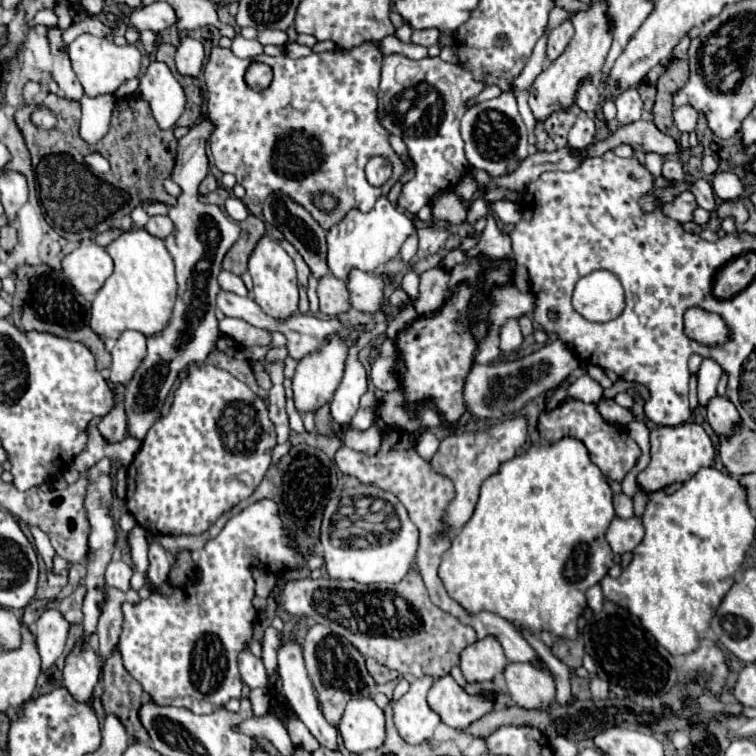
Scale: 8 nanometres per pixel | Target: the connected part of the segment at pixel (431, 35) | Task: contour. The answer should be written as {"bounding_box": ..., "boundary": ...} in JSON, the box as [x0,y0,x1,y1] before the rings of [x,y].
{"bounding_box":[412,30,440,48],"boundary":[[[420,30],[420,32],[412,34],[412,44],[420,44],[420,46],[428,48],[428,46],[438,44],[438,36],[440,36],[438,30]]]}

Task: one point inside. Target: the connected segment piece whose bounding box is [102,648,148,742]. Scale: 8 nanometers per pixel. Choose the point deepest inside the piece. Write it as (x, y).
(122, 696)

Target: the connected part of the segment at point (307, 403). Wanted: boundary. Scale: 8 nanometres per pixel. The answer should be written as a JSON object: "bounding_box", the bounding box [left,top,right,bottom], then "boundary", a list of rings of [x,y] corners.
{"bounding_box":[292,336,346,414],"boundary":[[[330,336],[326,344],[322,344],[316,352],[310,354],[310,358],[300,360],[296,374],[292,378],[294,406],[300,414],[316,412],[326,402],[332,400],[332,394],[336,392],[336,386],[340,384],[340,378],[344,374],[344,362],[346,362],[346,344],[342,336]]]}

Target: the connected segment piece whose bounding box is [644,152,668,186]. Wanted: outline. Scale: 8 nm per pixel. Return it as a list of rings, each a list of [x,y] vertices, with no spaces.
[[[654,152],[648,153],[645,155],[644,165],[651,172],[651,174],[654,174],[654,176],[656,176],[656,186],[668,184],[668,182],[666,182],[666,180],[664,180],[664,177],[662,176],[662,156]]]

